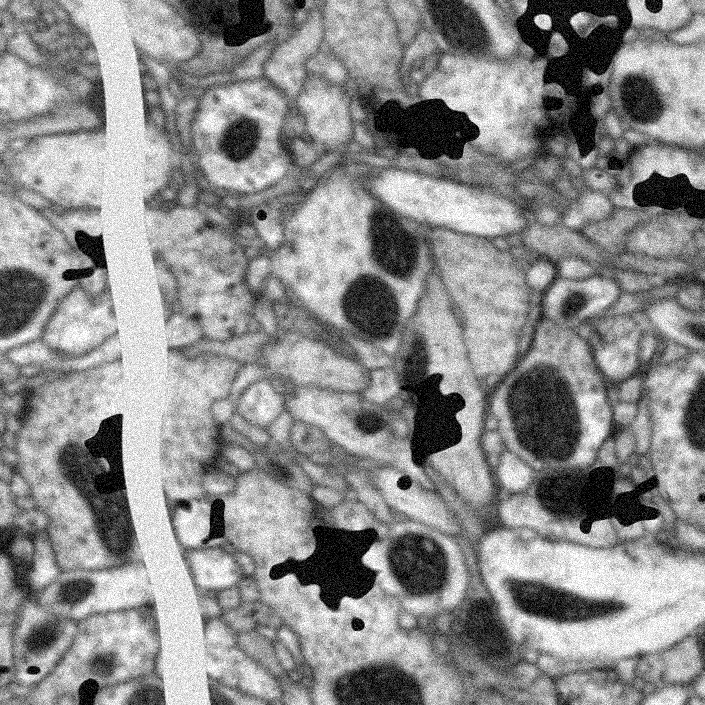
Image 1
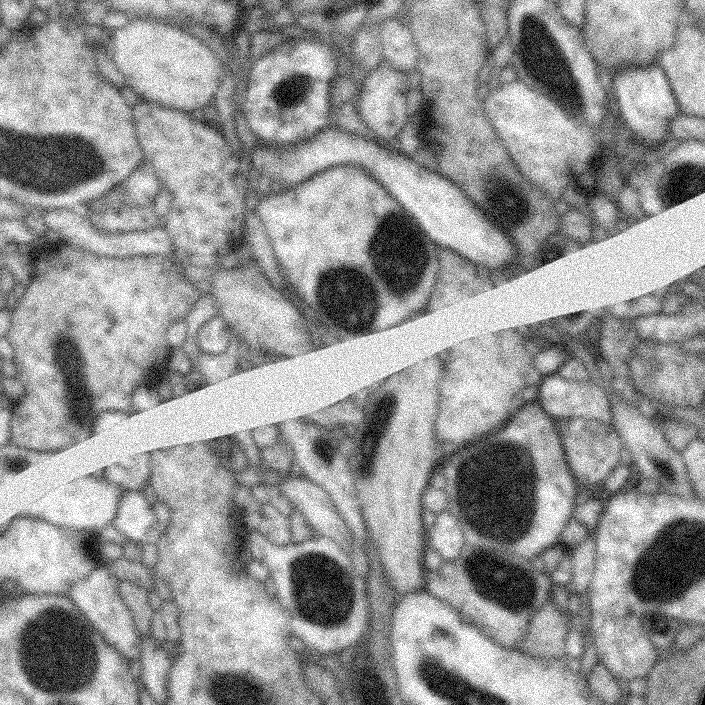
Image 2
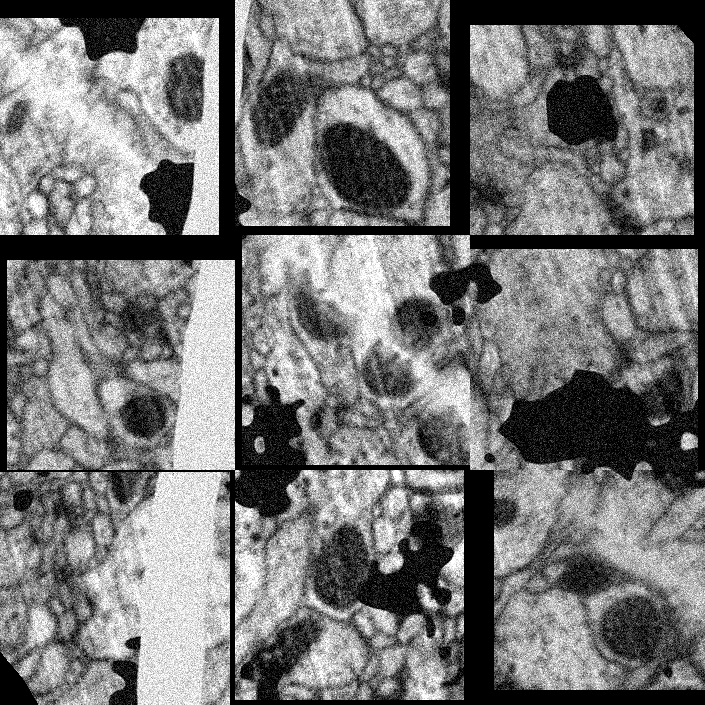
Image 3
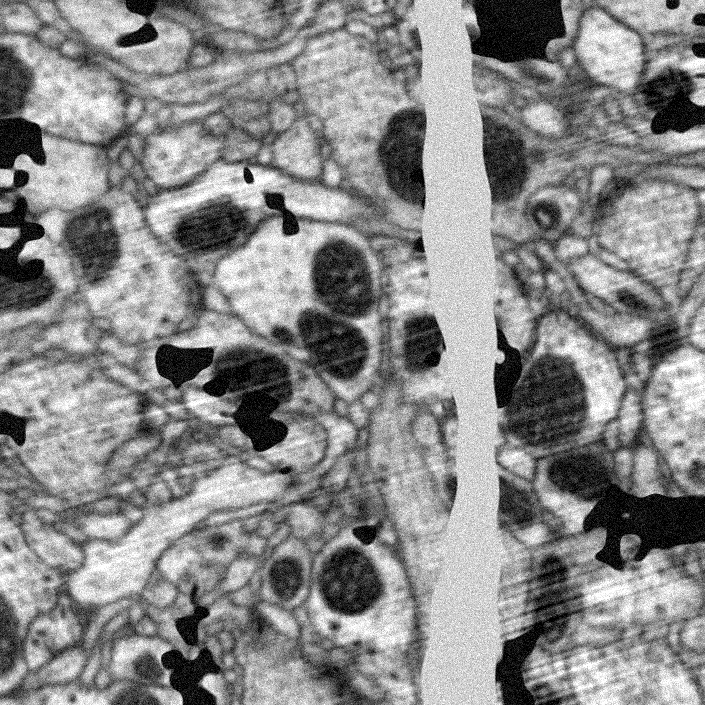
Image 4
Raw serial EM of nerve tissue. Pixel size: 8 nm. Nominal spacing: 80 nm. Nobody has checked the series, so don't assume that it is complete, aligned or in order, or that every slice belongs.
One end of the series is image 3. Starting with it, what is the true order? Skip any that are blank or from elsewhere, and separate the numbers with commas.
3, 4, 2, 1

